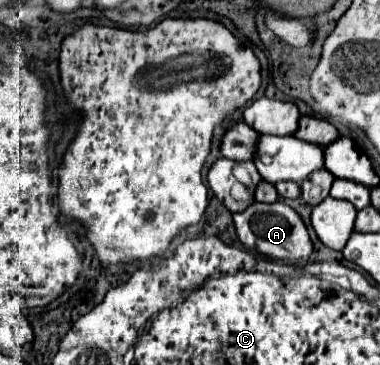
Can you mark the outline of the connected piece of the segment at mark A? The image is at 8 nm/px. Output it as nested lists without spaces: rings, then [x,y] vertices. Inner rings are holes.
[[[254,201],[246,211],[234,213],[234,225],[242,245],[248,249],[260,251],[268,259],[294,263],[294,261],[306,259],[312,253],[312,241],[310,241],[306,225],[302,223],[300,215],[282,201],[276,201],[270,205]]]

